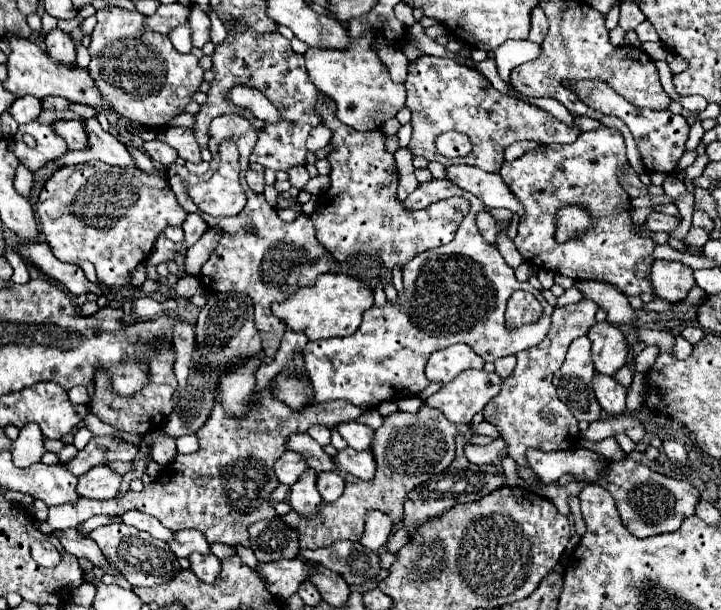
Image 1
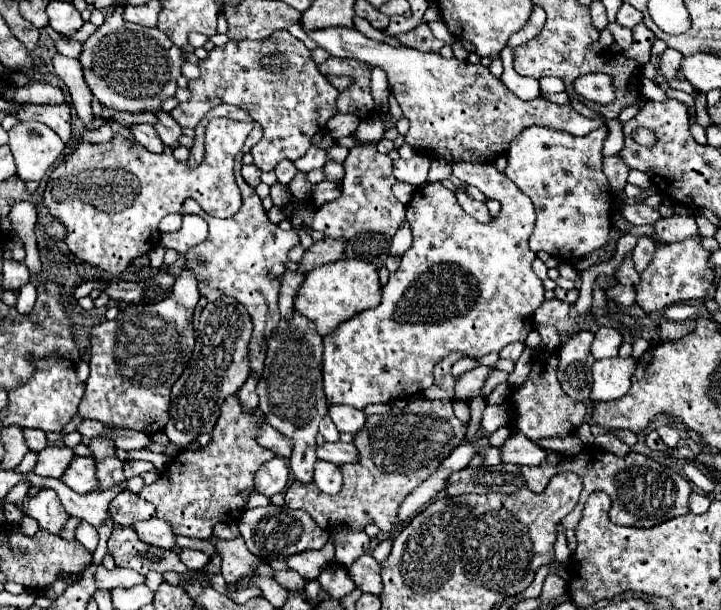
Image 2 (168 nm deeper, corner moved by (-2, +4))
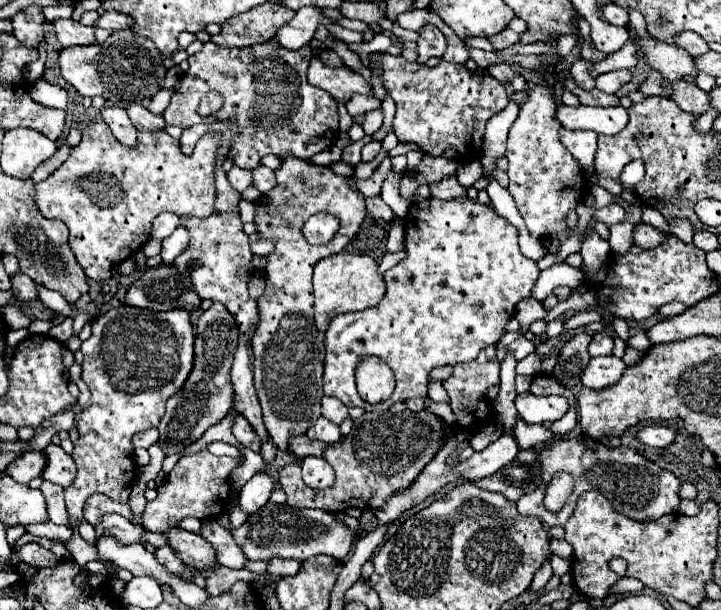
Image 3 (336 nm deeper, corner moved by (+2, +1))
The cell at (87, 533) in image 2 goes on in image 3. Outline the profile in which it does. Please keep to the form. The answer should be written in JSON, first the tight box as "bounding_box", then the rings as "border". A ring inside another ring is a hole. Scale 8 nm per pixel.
{"bounding_box":[65,305,195,529],"border":[[[121,305],[121,307],[109,309],[105,315],[95,317],[91,325],[93,325],[93,333],[81,345],[81,351],[85,355],[83,381],[87,383],[91,391],[91,399],[87,403],[87,409],[83,409],[75,417],[79,439],[75,441],[75,449],[71,457],[77,465],[77,477],[69,487],[65,487],[65,503],[67,503],[67,513],[69,513],[73,529],[77,529],[75,521],[83,519],[83,503],[87,501],[91,493],[105,493],[107,497],[119,503],[129,501],[131,485],[137,479],[137,465],[131,459],[133,457],[131,437],[135,433],[141,433],[149,427],[159,425],[165,413],[167,399],[173,397],[183,387],[183,381],[187,381],[193,369],[195,335],[189,323],[189,313],[185,309],[149,311],[149,309]]]}

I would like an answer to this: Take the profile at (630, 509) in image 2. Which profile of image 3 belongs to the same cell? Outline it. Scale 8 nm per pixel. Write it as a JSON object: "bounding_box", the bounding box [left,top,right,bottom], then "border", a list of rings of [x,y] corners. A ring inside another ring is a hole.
{"bounding_box":[517,433,681,527],"border":[[[581,433],[581,435],[571,435],[569,439],[553,441],[541,453],[541,463],[543,463],[543,487],[535,489],[529,495],[523,495],[517,501],[517,509],[521,515],[533,515],[533,517],[541,519],[543,523],[547,523],[549,527],[555,527],[555,525],[563,527],[575,509],[577,497],[583,491],[591,491],[591,489],[601,491],[619,513],[633,517],[637,521],[653,521],[665,513],[677,513],[677,509],[679,509],[681,481],[671,471],[661,469],[659,465],[651,463],[649,459],[645,459],[631,447],[619,445],[619,447],[611,449],[611,447],[605,447],[603,443]],[[561,471],[565,471],[573,477],[573,493],[561,511],[551,513],[545,509],[543,497],[545,497],[545,489],[547,489],[551,477]]]}

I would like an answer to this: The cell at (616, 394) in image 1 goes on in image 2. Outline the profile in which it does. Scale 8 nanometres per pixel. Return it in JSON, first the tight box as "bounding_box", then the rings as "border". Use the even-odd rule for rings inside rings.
{"bounding_box":[593,358,635,400],"border":[[[611,358],[597,360],[593,364],[593,400],[617,400],[631,388],[631,376],[635,372],[635,358]]]}

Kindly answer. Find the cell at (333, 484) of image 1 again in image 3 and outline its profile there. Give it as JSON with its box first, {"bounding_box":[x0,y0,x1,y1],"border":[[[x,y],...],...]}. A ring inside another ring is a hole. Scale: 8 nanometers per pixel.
{"bounding_box":[301,457,335,489],"border":[[[305,457],[301,461],[301,467],[303,467],[303,481],[315,489],[325,489],[335,481],[333,469],[323,457]]]}

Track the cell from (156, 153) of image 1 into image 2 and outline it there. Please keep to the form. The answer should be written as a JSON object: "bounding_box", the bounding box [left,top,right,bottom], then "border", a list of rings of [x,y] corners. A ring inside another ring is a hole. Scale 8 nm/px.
{"bounding_box":[131,124,165,152],"border":[[[135,124],[135,126],[131,126],[131,134],[149,152],[163,152],[163,148],[165,148],[165,144],[159,140],[155,128],[149,126],[149,124]]]}

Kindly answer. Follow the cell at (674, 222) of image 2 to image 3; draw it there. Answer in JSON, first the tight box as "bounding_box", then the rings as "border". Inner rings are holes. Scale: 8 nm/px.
{"bounding_box":[633,223,665,249],"border":[[[639,223],[633,229],[633,245],[641,247],[641,249],[655,249],[661,241],[665,239],[665,235],[661,235],[657,229],[653,229],[651,225]]]}

